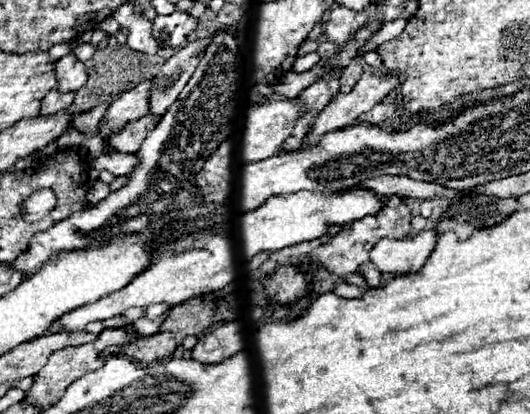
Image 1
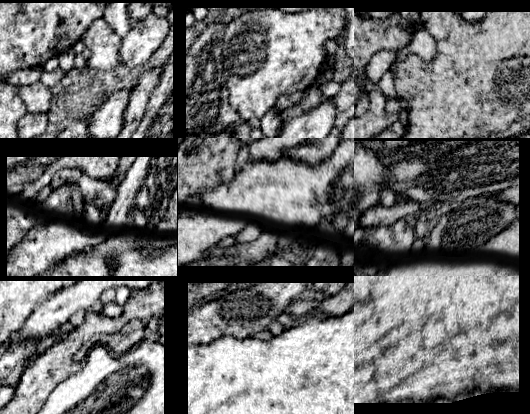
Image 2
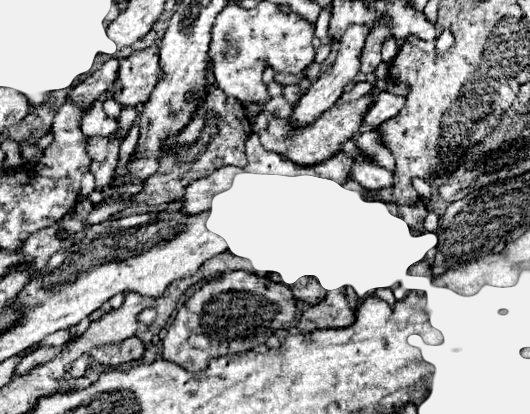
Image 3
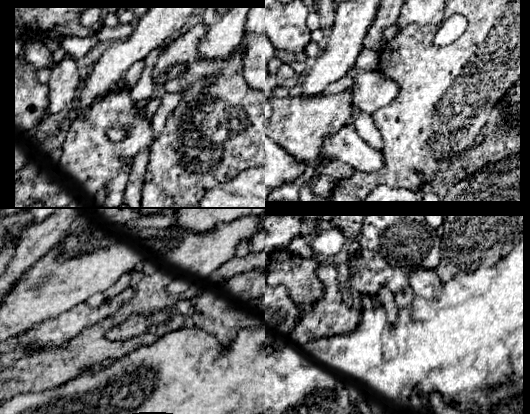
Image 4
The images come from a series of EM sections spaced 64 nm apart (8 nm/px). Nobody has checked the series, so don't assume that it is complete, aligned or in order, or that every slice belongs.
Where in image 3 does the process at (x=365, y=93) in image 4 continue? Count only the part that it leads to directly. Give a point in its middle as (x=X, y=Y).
(x=386, y=105)

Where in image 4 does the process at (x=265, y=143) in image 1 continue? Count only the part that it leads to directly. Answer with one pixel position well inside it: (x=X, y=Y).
(x=353, y=18)

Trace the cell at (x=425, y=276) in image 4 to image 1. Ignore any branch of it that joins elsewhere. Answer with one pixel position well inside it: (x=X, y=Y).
(x=394, y=258)

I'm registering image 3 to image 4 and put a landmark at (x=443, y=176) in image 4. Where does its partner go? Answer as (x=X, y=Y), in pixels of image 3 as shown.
(x=446, y=192)

